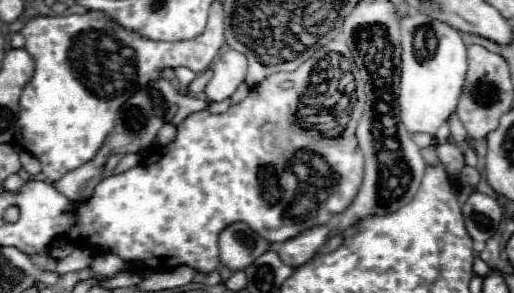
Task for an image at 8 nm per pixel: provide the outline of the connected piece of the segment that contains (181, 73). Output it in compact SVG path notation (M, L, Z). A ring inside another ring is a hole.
M176 67L174 73L176 73L176 79L178 79L178 83L180 83L180 91L182 91L182 93L188 93L188 85L190 85L192 79L196 77L196 73L190 71L188 67Z

